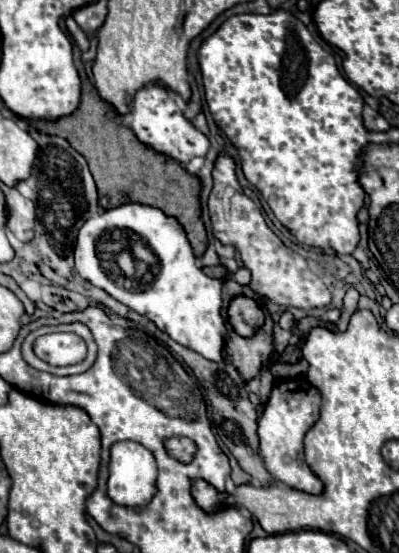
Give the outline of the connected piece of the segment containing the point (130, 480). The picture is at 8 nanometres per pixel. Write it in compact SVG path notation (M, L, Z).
M115 442L115 446L111 448L107 480L107 494L113 502L125 506L145 506L155 494L155 478L157 478L155 458L147 448L135 442Z

